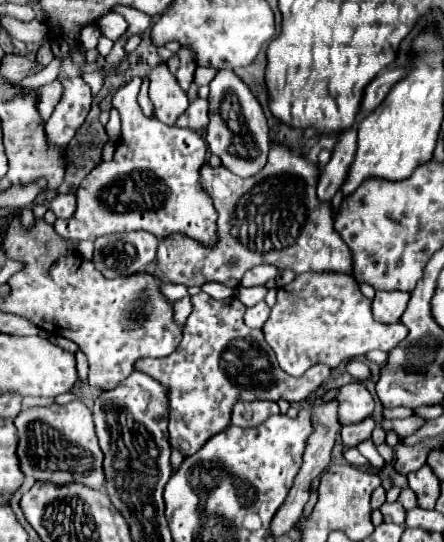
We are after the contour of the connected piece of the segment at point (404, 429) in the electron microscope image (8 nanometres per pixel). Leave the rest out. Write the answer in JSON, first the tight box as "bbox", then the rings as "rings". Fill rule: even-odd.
{"bbox":[380,417,424,439],"rings":[[[408,417],[408,419],[394,419],[394,421],[390,421],[390,419],[382,419],[380,421],[380,425],[382,425],[382,429],[388,433],[388,431],[394,431],[400,439],[406,439],[408,435],[412,435],[420,425],[424,423],[424,419],[418,419],[418,417]]]}

